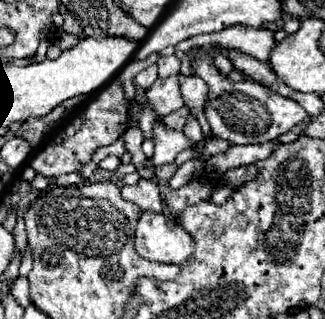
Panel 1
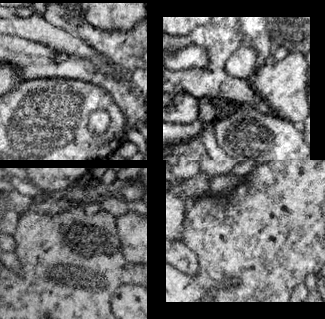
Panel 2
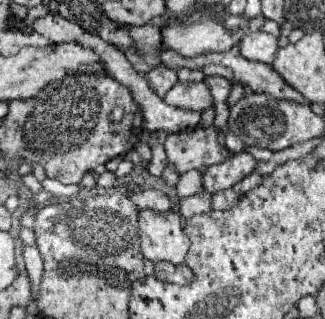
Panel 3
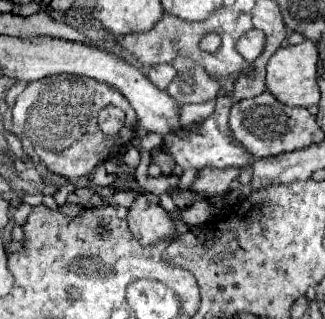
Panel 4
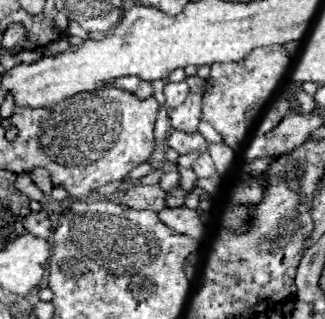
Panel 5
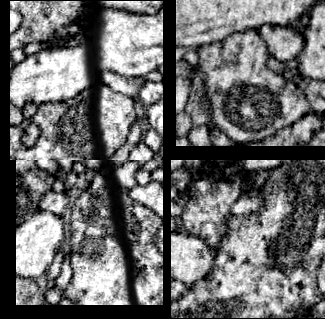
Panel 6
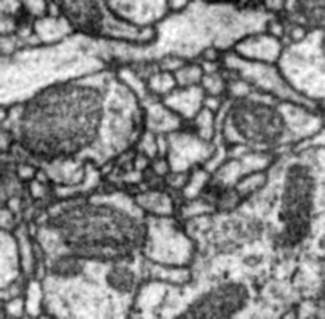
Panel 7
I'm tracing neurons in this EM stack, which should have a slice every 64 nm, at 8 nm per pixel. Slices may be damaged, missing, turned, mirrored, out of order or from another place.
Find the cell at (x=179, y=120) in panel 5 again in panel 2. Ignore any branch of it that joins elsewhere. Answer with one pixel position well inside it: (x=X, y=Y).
(x=172, y=109)

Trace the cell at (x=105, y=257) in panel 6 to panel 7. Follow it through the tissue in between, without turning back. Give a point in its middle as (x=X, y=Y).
(x=93, y=243)

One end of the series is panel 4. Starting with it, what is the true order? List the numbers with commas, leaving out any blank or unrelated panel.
4, 2, 3, 7, 1, 6, 5

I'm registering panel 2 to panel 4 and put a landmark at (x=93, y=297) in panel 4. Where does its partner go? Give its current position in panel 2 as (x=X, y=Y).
(x=77, y=305)

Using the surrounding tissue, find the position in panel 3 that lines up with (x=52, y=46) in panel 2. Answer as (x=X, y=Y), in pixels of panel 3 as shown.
(x=68, y=44)

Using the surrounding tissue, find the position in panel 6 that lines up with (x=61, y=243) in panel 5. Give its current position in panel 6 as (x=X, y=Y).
(x=82, y=221)

